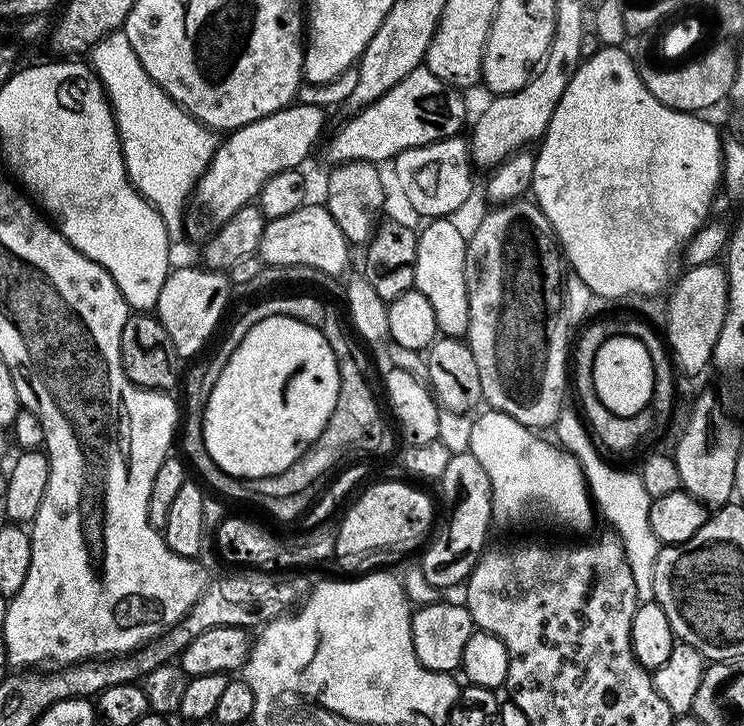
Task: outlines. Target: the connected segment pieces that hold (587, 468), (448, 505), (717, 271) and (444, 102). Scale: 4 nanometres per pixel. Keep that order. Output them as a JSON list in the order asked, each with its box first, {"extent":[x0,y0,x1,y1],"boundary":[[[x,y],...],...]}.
[{"extent":[554,406,662,601],"boundary":[[[566,406],[561,410],[560,417],[554,425],[555,432],[559,447],[576,457],[576,461],[580,463],[580,469],[584,472],[584,479],[588,482],[590,495],[599,515],[601,512],[612,523],[609,524],[611,531],[615,532],[622,542],[630,574],[634,574],[637,601],[655,601],[654,562],[658,562],[662,545],[654,530],[650,528],[650,506],[653,499],[650,494],[646,494],[646,486],[642,486],[639,471],[627,472],[624,468],[615,468],[607,460],[609,457],[598,447],[583,415],[575,407]]]},{"extent":[418,450,494,590],"boundary":[[[467,450],[453,451],[450,463],[446,465],[446,474],[440,477],[438,487],[440,496],[444,499],[444,525],[435,529],[436,537],[434,532],[431,537],[432,545],[430,540],[423,549],[424,557],[418,561],[418,566],[434,587],[447,590],[455,584],[463,585],[486,551],[484,543],[488,540],[488,527],[493,527],[494,524],[492,487],[478,458],[474,458],[474,454]]]},{"extent":[664,262,728,372],"boundary":[[[720,262],[688,266],[684,270],[684,277],[680,281],[677,279],[667,293],[668,309],[664,312],[664,328],[668,331],[666,344],[680,372],[700,372],[712,364],[714,346],[718,334],[722,334],[722,322],[726,322],[728,270]]]},{"extent":[328,66,468,164],"boundary":[[[426,66],[416,68],[406,74],[398,86],[390,86],[382,98],[347,117],[344,128],[338,129],[328,144],[331,163],[347,164],[349,160],[391,161],[402,150],[461,135],[460,127],[468,116],[468,104],[460,96],[463,95],[457,89],[439,80]]]}]

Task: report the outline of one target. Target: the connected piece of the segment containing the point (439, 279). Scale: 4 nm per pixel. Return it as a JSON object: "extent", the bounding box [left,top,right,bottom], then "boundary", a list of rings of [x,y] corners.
{"extent":[414,218,470,337],"boundary":[[[432,218],[427,221],[424,229],[419,229],[416,238],[416,264],[414,278],[416,279],[415,291],[426,294],[431,308],[436,315],[436,327],[445,336],[467,337],[468,323],[470,322],[470,302],[466,290],[466,250],[468,242],[465,233],[460,233],[460,228],[452,218]]]}

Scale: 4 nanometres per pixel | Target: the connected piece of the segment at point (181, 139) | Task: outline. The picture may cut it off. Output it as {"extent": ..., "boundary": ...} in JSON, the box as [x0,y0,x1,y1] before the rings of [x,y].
{"extent":[90,31,217,233],"boundary":[[[124,31],[112,32],[92,47],[90,67],[103,84],[108,103],[112,106],[130,182],[159,210],[169,233],[179,233],[184,222],[186,201],[216,152],[217,133],[199,124],[181,104],[176,104],[168,97],[166,90],[162,90],[162,86],[158,86],[158,82],[154,82],[146,70],[142,70],[142,62],[138,62],[138,54],[134,54],[134,46],[130,46]]]}

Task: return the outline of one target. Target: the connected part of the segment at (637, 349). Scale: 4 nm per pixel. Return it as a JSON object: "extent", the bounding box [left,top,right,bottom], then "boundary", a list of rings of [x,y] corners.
{"extent":[594,334,655,416],"boundary":[[[621,334],[602,342],[601,349],[594,356],[594,390],[598,394],[602,406],[606,406],[606,410],[619,416],[639,416],[645,411],[644,407],[647,409],[653,403],[655,394],[654,362],[651,361],[650,351],[638,337]]]}

